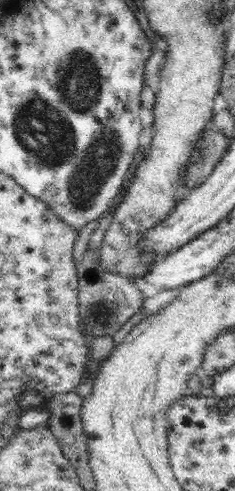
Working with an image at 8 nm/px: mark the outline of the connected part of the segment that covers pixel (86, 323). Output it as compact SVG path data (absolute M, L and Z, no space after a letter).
M102 247L86 249L84 259L78 263L78 279L80 279L78 303L82 317L80 327L84 329L86 335L92 335L94 339L104 335L114 335L144 305L144 297L132 277L116 277L114 273L106 271L106 267L102 267L100 249Z

